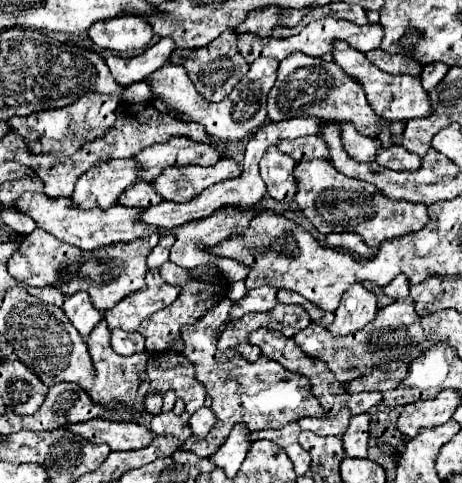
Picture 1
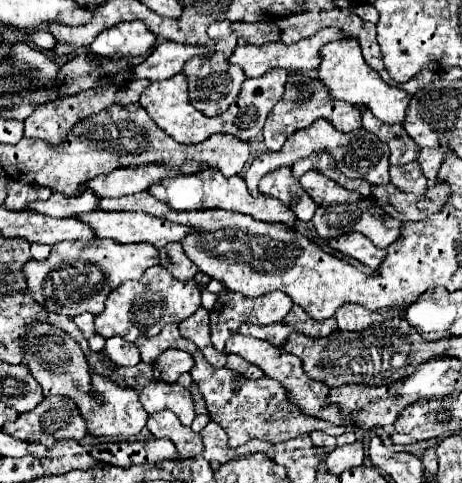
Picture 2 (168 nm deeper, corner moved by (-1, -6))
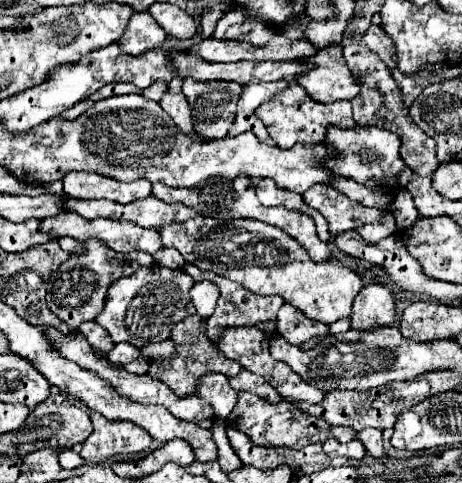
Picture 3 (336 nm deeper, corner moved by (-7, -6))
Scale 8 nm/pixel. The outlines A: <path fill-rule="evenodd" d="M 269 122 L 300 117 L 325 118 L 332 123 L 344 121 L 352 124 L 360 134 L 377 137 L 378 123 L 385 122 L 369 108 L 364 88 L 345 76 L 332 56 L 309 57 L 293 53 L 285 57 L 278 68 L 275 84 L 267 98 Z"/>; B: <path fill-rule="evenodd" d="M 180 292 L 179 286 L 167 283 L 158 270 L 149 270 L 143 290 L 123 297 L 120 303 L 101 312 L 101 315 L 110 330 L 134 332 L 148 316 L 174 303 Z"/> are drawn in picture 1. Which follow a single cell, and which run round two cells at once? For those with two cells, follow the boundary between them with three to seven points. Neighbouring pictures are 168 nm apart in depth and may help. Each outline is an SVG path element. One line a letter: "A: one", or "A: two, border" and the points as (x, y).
A: one
B: one

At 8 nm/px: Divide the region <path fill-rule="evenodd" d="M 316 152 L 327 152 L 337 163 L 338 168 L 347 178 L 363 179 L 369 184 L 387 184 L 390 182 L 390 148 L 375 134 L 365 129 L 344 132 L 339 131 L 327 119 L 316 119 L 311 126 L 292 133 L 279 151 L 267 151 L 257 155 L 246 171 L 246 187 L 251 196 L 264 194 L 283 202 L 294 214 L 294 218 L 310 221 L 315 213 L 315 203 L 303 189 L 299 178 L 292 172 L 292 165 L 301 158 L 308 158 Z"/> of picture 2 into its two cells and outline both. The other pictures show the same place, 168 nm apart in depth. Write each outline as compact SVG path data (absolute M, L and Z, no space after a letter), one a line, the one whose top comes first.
M316 119L311 126L292 133L279 151L267 151L257 155L246 171L246 187L251 196L260 196L259 181L265 174L281 167L292 167L301 158L308 158L316 152L327 152L337 163L338 168L347 178L363 179L369 184L387 184L390 182L390 148L388 144L378 139L375 134L365 129L344 132L339 131L327 119Z
M281 167L265 174L259 181L259 192L279 201L289 207L294 218L310 221L315 213L315 203L303 189L299 178L293 175L291 167Z

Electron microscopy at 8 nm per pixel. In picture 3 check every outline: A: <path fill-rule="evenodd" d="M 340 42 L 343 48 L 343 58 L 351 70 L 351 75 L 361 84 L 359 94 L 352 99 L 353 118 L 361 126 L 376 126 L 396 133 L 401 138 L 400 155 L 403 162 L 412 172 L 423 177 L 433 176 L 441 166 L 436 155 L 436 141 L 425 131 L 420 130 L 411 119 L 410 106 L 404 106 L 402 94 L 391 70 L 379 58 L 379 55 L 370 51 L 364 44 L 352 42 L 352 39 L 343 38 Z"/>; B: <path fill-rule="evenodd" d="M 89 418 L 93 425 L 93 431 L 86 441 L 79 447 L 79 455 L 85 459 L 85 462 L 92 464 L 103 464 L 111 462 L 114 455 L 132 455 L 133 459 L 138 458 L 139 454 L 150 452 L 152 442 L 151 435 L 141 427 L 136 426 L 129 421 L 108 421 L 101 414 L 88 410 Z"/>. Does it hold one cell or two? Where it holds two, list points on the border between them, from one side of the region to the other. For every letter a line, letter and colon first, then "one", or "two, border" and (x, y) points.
A: one
B: one

